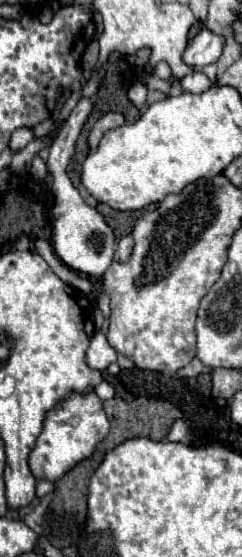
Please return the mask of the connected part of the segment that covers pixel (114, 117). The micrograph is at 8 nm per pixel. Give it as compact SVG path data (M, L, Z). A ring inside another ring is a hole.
M107 113L107 115L103 115L103 117L101 117L93 127L91 127L91 133L89 133L89 137L87 137L89 149L95 151L95 147L99 145L99 139L103 137L103 133L109 131L109 129L121 127L123 123L125 123L125 119L123 119L121 113Z

